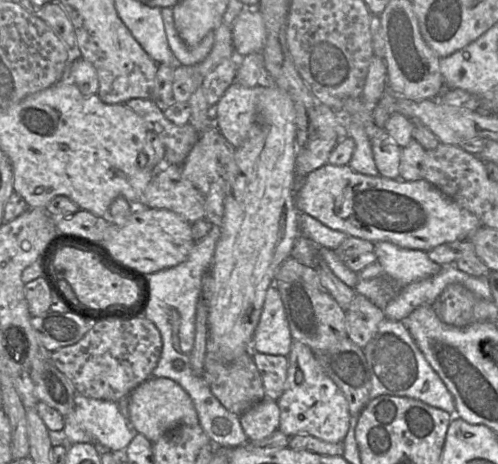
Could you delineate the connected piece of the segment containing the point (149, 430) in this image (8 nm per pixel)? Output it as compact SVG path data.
M151 377L132 390L127 400L130 423L152 443L177 426L200 425L190 396L171 379Z

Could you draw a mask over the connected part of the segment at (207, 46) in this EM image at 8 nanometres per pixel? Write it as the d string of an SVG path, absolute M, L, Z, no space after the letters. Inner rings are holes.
M162 8L161 15L169 47L180 65L191 66L203 61L213 47L215 31L208 32L197 46L188 47L175 28L172 8Z

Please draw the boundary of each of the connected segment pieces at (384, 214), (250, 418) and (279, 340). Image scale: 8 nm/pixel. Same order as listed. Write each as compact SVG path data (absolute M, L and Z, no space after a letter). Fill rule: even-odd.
M327 163L311 171L295 193L295 204L300 213L306 213L348 236L373 243L388 241L401 248L426 252L444 243L469 239L482 226L474 214L460 207L425 179L405 181L381 175L368 176L354 171L349 164L336 166Z
M264 399L240 416L240 423L249 441L268 438L280 425L280 408L277 401Z
M273 284L267 289L261 317L252 338L251 350L288 356L292 342L284 305L278 289Z

